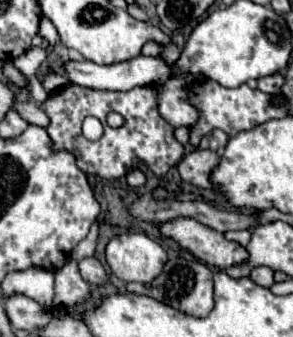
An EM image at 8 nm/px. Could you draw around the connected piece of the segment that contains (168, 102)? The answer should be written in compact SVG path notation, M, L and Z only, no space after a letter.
M170 78L160 86L160 96L158 96L158 108L164 120L168 120L174 128L178 126L194 126L198 120L198 110L190 106L188 102L188 90L186 90L186 80L184 78Z

